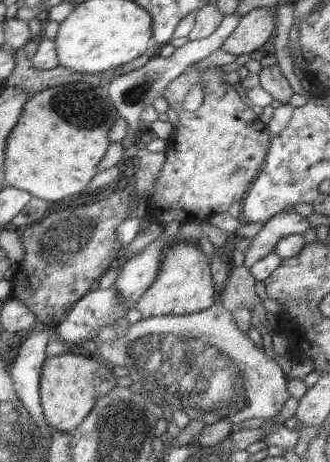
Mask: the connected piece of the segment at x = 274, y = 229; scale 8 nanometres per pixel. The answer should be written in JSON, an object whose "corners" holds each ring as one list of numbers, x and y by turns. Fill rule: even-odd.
{"corners":[[283,210,276,213,262,224,261,229,246,244,241,265,249,269,258,259,274,251,279,238,293,233,301,234,307,227,307,217,295,211]]}

